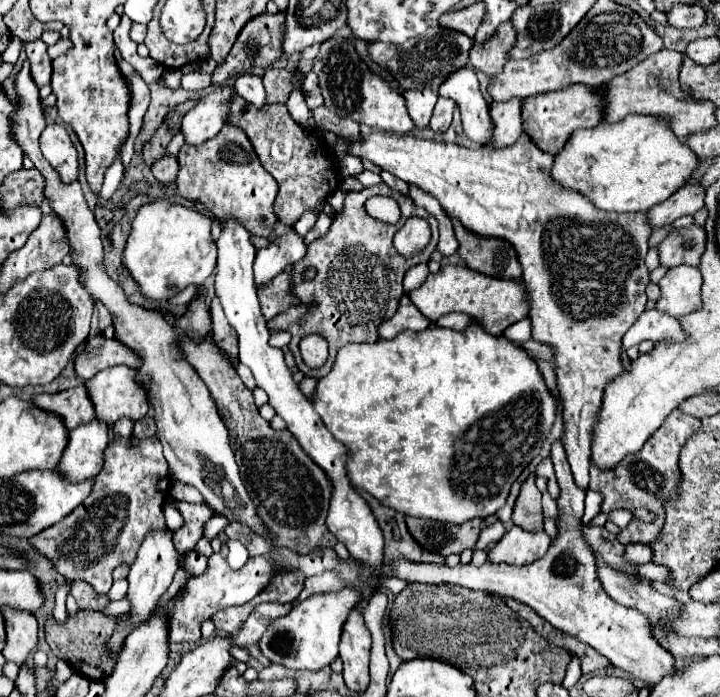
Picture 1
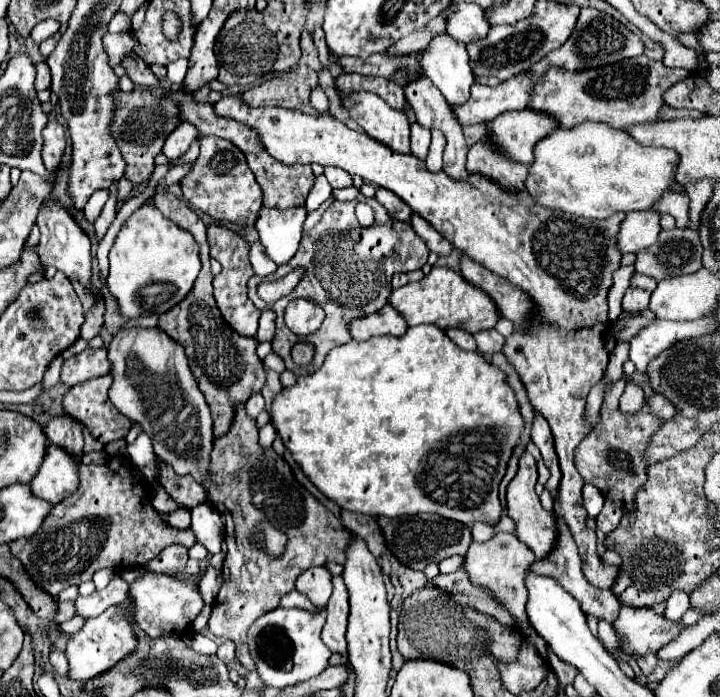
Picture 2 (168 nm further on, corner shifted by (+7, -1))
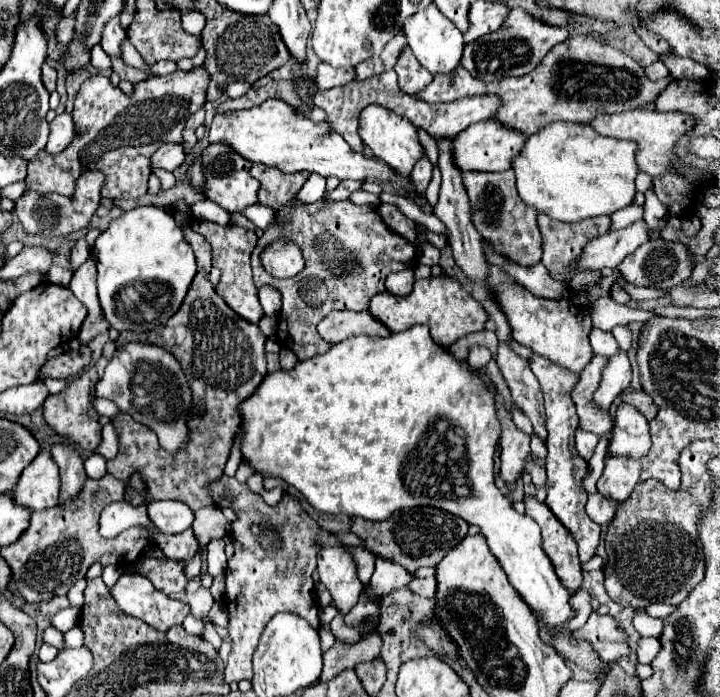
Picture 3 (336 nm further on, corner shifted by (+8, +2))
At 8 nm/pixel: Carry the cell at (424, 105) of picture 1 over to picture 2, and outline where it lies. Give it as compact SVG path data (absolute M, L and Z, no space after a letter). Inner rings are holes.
M419 123L411 125L411 153L413 153L417 159L425 161L429 143L431 143L431 133L429 133L427 129L423 129Z

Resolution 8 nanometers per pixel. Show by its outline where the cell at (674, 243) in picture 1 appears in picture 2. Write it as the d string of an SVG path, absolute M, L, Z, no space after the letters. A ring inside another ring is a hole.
M691 229L661 231L659 239L647 251L639 251L635 259L635 273L659 279L671 279L699 271L701 265L699 233Z

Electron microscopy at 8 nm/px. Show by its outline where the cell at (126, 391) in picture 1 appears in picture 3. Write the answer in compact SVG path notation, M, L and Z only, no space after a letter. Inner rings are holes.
M90 366L90 384L88 384L88 374L76 376L62 392L48 396L44 402L44 420L66 440L86 448L94 450L100 440L102 440L102 424L100 424L100 414L94 408L94 388L98 382L98 374L94 366Z

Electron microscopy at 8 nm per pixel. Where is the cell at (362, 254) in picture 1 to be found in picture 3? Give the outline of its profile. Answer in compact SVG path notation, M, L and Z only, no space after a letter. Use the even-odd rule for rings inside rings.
M292 200L292 204L278 214L286 222L282 228L266 230L258 240L252 252L252 280L256 288L272 286L280 292L280 326L284 326L286 318L286 346L298 356L300 362L304 362L328 352L332 346L316 330L320 320L324 320L332 310L368 310L370 298L386 290L384 282L388 274L416 266L418 248L416 244L390 230L380 218L376 206L356 206L350 200L318 200L314 204L298 204L298 200ZM276 242L294 242L306 262L304 270L288 280L270 276L260 260L260 254ZM342 256L348 256L352 260L356 258L358 264L346 264L340 260Z

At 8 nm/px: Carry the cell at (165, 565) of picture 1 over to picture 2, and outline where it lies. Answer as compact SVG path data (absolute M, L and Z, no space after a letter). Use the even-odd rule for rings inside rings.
M125 601L125 607L109 607L105 613L101 613L99 617L87 619L87 623L69 637L65 655L69 661L69 675L67 679L71 681L89 681L95 675L105 673L109 667L113 667L119 659L123 659L127 653L131 653L137 647L137 637L131 629L129 623L129 611L131 603Z

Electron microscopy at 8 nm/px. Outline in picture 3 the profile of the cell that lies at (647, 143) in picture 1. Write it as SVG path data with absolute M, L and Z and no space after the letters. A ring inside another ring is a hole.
M554 122L528 136L522 154L514 158L516 186L522 200L560 222L614 214L634 202L638 146L598 134L590 124Z

